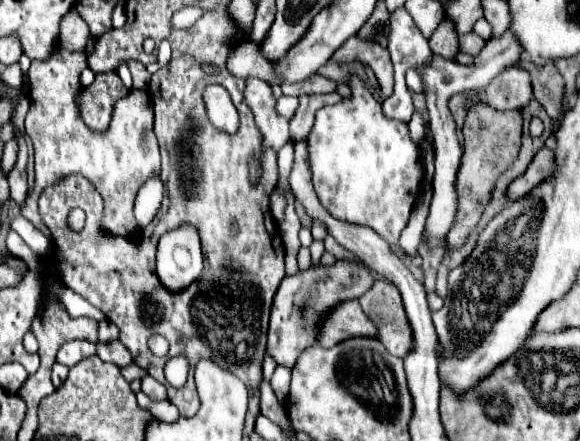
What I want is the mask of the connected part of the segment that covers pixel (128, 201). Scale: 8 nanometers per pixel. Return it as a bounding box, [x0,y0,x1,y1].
[22,48,161,240]

